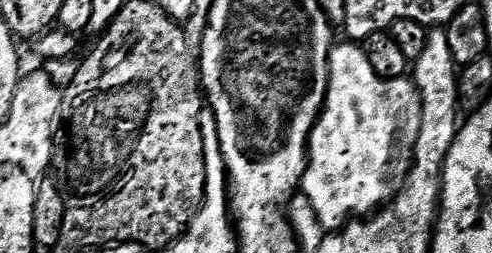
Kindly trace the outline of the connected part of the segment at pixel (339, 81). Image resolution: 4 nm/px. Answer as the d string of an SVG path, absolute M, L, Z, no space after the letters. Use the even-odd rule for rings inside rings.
M357 44L349 45L353 46L334 45L333 51L329 54L329 91L325 97L325 104L321 108L321 114L317 117L317 122L313 126L313 131L309 137L309 163L304 176L301 177L300 189L303 194L305 190L306 196L309 197L309 206L313 209L318 224L322 226L322 231L325 232L336 232L342 229L346 222L356 219L358 216L372 215L380 210L382 206L392 202L395 195L403 188L409 170L413 167L413 153L421 131L421 93L417 91L416 82L408 77L381 78L375 72L375 68L371 68L371 63L367 61L364 49Z

